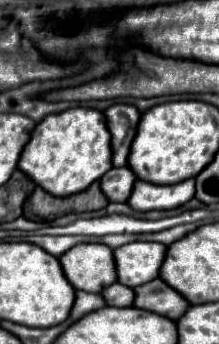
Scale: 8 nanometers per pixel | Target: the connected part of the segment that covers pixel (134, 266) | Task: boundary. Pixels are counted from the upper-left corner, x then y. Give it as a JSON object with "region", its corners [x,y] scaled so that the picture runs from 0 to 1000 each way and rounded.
{"region":[[[594,703],[521,727],[521,762],[539,820],[621,837],[721,808],[721,785],[749,762],[758,715],[721,703]]]}

